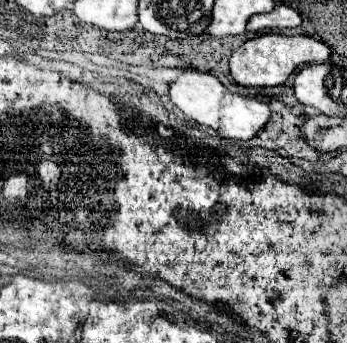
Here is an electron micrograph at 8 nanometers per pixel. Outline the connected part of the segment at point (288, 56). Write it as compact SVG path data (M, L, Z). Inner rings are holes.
M263 34L255 36L247 42L243 42L231 56L229 68L231 76L239 86L251 86L251 88L265 88L265 86L281 86L287 82L293 70L315 64L315 62L327 62L329 60L329 48L315 40L305 36L283 36L283 34Z

